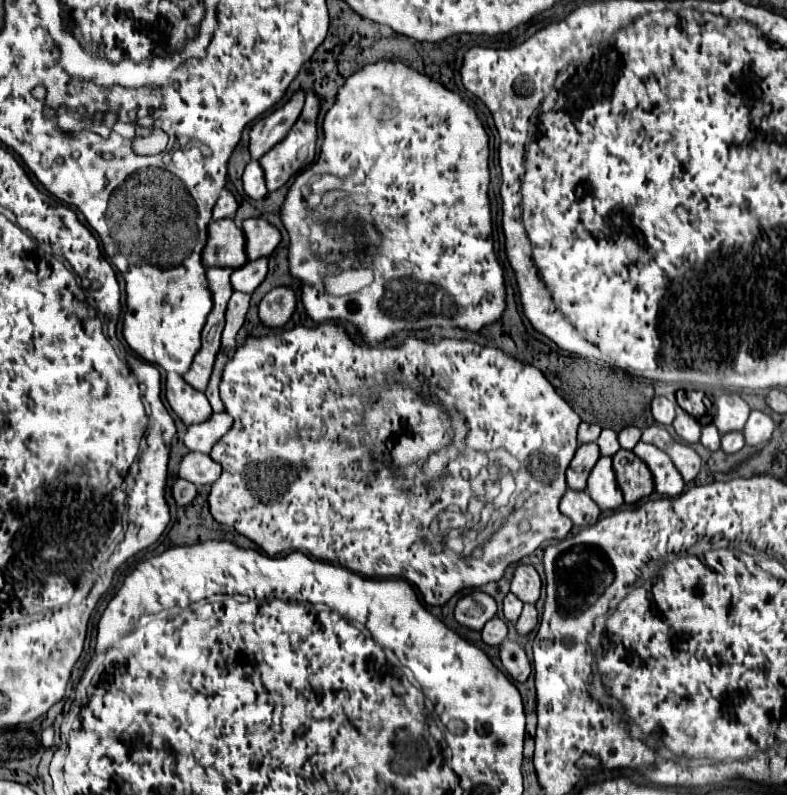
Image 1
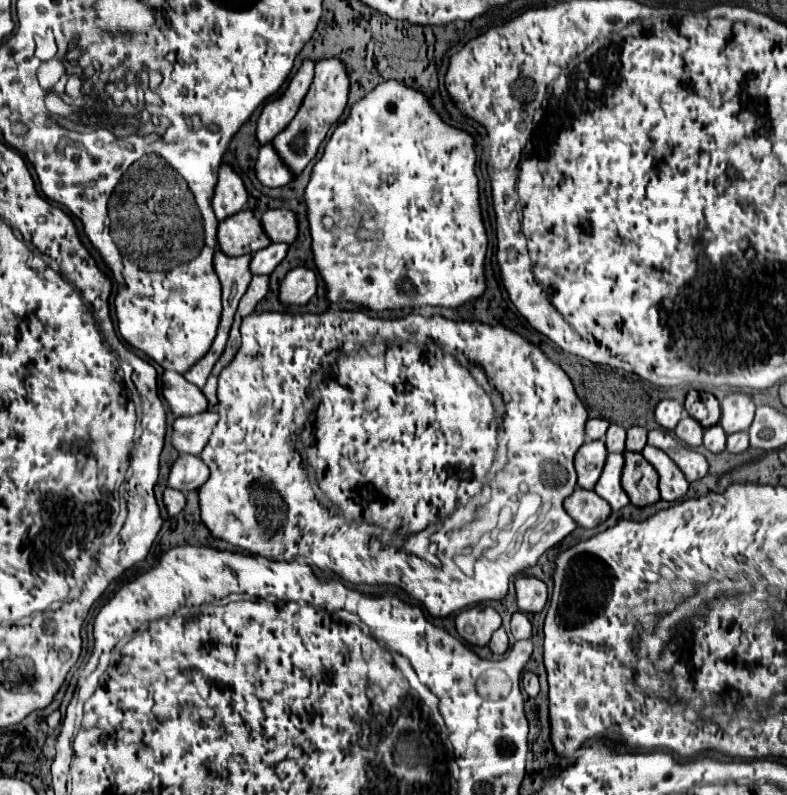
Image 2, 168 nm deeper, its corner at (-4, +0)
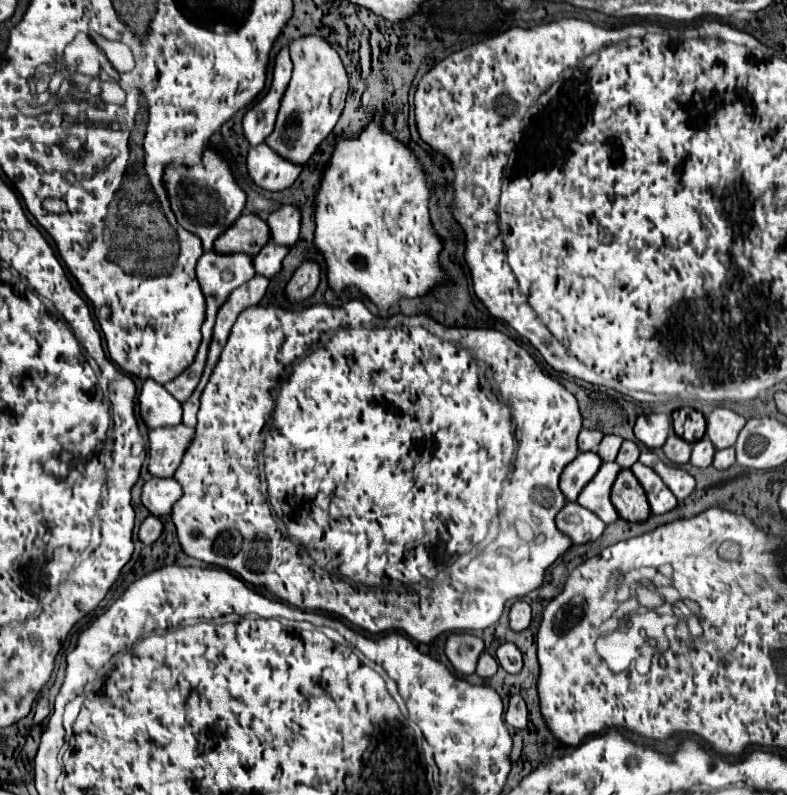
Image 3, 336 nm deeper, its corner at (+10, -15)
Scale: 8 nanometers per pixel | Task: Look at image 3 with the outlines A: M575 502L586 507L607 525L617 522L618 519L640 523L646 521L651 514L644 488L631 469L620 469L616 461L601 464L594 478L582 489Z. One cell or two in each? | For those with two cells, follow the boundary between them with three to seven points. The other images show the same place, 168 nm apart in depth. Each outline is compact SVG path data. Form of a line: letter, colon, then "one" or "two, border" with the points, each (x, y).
A: two, border (620, 469), (611, 485), (609, 495), (619, 518)

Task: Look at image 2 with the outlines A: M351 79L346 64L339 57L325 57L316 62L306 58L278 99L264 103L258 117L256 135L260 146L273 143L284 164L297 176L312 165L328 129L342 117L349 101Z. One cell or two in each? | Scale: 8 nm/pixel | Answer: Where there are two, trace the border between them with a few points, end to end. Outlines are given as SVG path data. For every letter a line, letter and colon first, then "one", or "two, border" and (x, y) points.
A: two, border (315, 62), (311, 83), (295, 114), (287, 125), (270, 141)

